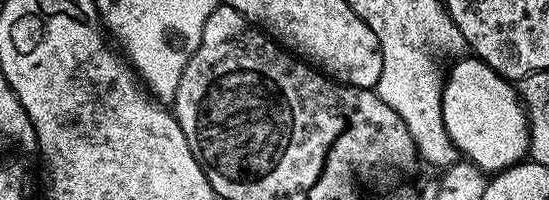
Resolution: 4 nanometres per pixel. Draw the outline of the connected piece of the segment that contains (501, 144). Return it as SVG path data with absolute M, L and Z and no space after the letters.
M458 58L449 66L450 73L445 73L442 84L442 117L447 137L459 153L486 174L497 174L525 161L530 125L517 87L477 58Z

